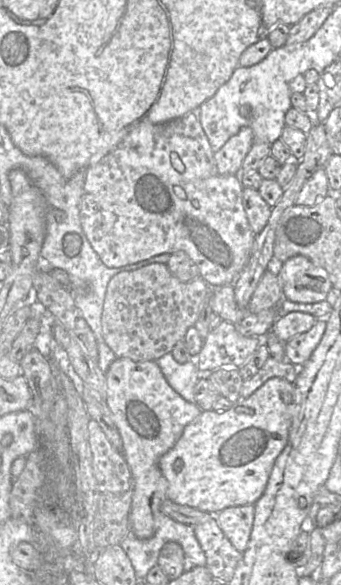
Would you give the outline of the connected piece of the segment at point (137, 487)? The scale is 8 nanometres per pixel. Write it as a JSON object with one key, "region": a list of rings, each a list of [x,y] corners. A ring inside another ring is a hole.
{"region":[[[116,358],[106,373],[107,394],[105,401],[122,438],[122,454],[129,466],[132,484],[132,501],[129,514],[130,530],[139,539],[151,538],[155,533],[154,515],[161,511],[166,499],[168,481],[159,468],[160,457],[169,451],[181,437],[184,429],[202,412],[195,402],[188,402],[167,382],[155,361],[133,361]]]}

